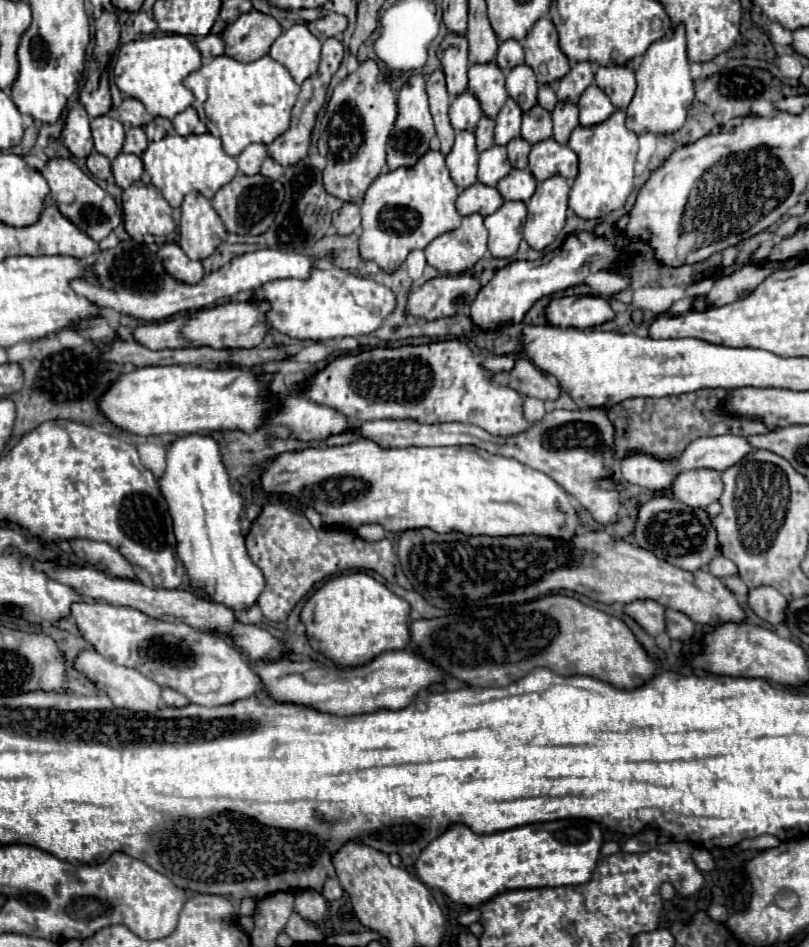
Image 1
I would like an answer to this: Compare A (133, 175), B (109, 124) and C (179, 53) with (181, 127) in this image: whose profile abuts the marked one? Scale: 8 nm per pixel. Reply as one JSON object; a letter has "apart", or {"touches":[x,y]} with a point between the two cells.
{"A":"apart","B":"apart","C":{"touches":[182,111]}}

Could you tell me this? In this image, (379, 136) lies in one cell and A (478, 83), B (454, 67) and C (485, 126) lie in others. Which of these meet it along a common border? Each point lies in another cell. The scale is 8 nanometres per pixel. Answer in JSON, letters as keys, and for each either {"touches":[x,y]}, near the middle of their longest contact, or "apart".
{"A":"apart","B":"apart","C":"apart"}

